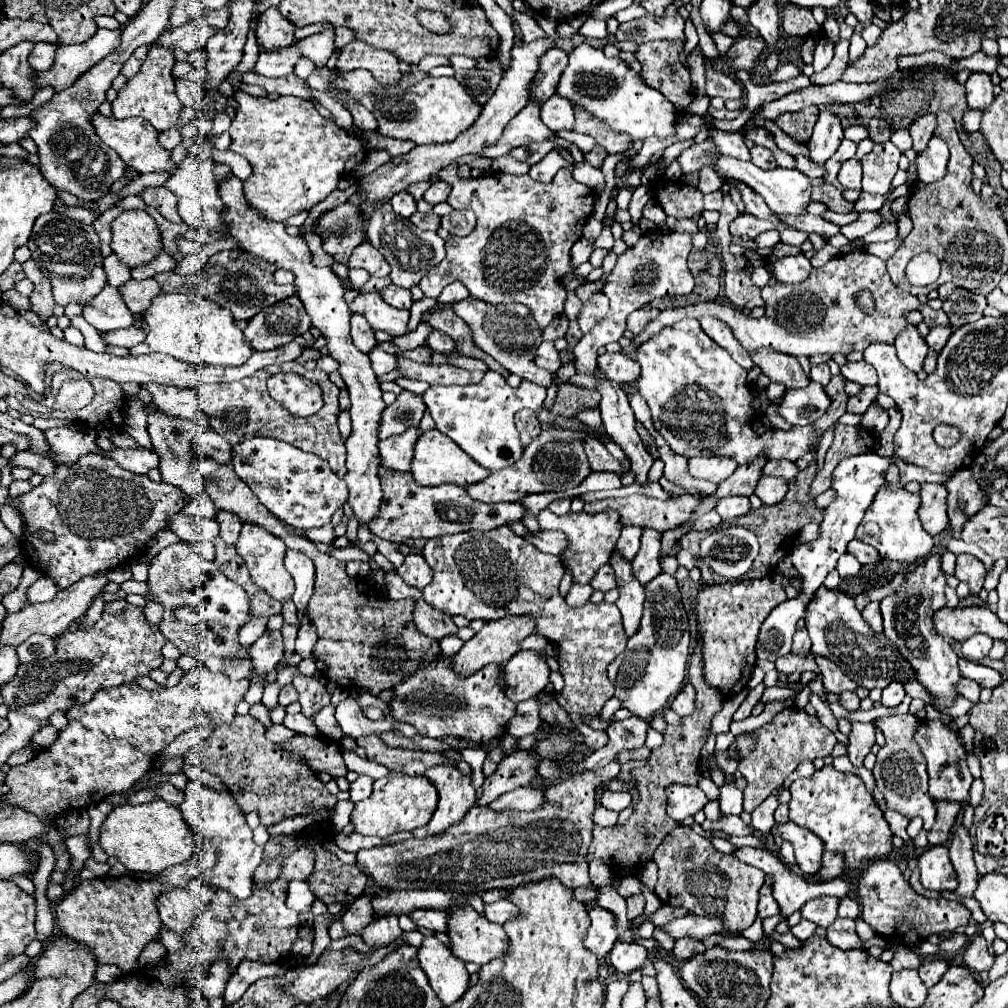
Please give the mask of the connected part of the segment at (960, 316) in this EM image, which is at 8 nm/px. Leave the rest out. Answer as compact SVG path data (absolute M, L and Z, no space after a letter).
M951 282L939 286L939 298L943 300L943 310L949 316L953 328L977 322L987 306L987 300L983 296L963 290Z

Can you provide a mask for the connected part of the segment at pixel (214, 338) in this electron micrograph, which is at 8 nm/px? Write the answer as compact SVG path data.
M159 294L155 302L145 310L147 336L141 344L131 348L131 354L163 352L189 364L219 364L241 366L253 354L243 332L235 326L235 320L227 308L217 306L211 300L193 294Z

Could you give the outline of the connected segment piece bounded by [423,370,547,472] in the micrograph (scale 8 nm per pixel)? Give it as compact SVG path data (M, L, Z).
M485 372L483 380L467 386L429 386L423 394L437 430L447 434L459 444L477 464L489 470L501 470L517 462L523 454L523 444L515 428L513 416L521 408L541 408L547 396L547 388L521 380L517 388L511 388L497 372Z

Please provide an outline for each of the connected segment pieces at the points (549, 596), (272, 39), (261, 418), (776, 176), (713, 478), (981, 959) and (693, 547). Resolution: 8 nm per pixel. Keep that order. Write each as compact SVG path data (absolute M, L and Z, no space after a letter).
M507 526L487 532L475 530L431 538L423 548L423 558L433 570L433 582L423 588L423 598L429 606L447 614L461 614L467 620L497 620L521 614L535 616L535 630L561 646L559 664L565 688L555 696L557 702L567 712L599 716L603 704L613 698L607 666L627 644L627 634L623 632L615 604L587 602L583 608L571 608L559 594L559 582L565 574L559 558L539 552Z
M269 6L261 16L257 24L257 40L263 50L283 48L293 42L295 26L285 20L285 16L279 12L277 6Z
M315 368L311 370L311 380L321 384L323 390L323 400L325 406L319 410L319 414L311 416L311 418L295 418L291 416L285 408L281 408L275 400L271 400L265 380L257 380L257 378L249 378L249 380L241 380L235 384L225 384L225 386L215 386L215 400L213 402L223 402L223 404L215 404L211 408L223 408L215 414L209 414L209 424L211 428L223 436L229 444L237 444L239 440L249 440L251 436L275 436L303 452L311 452L321 456L323 460L329 462L331 470L339 476L345 478L345 440L337 428L337 414L339 414L339 388L329 380L327 372Z
M717 154L713 156L713 168L715 172L721 176L721 178L729 178L729 180L735 180L735 182L743 182L747 184L755 194L759 194L773 212L777 214L795 214L795 216L801 216L801 214L807 214L807 206L811 202L811 182L809 178L799 172L797 168L773 168L773 170L761 170L757 168L753 162L743 162L743 160L735 160L731 156L723 156L723 154Z
M711 456L711 458L689 458L689 474L693 478L703 478L713 484L719 484L721 480L729 478L737 468L735 460Z
M977 938L977 940L983 940L983 942L979 946L975 944L975 946L965 948L965 964L969 970L989 971L995 962L995 954L989 954L985 938Z
M691 530L687 536L683 536L679 542L681 542L681 548L685 548L685 550L689 550L689 552L693 553L694 556L699 556L700 551L700 543L710 534L710 531L697 531Z

